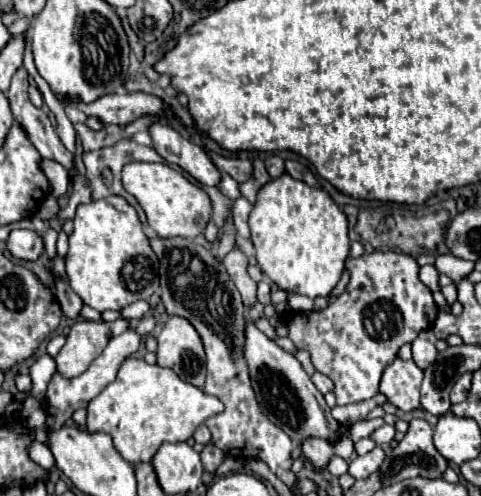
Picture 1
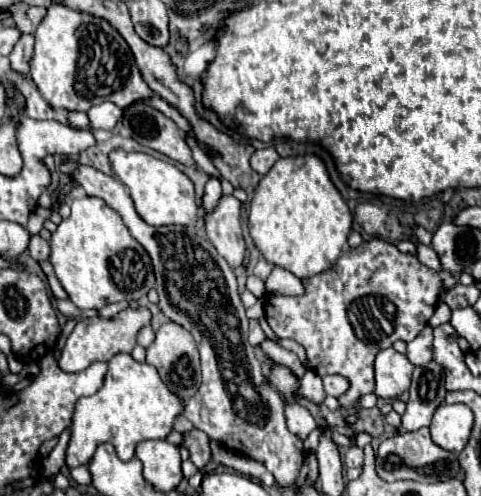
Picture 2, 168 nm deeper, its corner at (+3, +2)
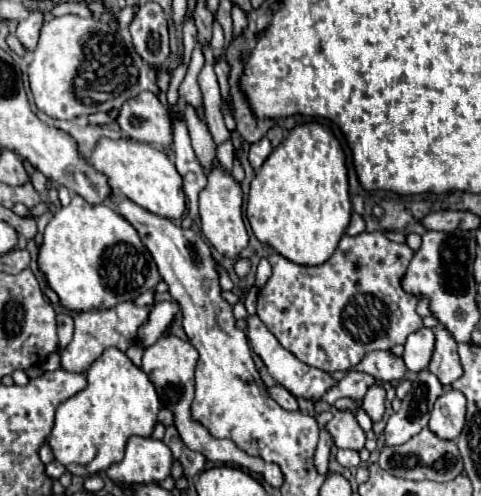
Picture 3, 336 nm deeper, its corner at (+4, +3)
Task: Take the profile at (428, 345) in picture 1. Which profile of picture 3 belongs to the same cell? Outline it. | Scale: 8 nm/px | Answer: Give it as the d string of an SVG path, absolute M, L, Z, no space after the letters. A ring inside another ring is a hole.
M422 328L414 334L410 334L404 348L406 348L406 352L402 358L404 358L406 368L410 372L424 370L432 358L432 350L434 350L434 330Z

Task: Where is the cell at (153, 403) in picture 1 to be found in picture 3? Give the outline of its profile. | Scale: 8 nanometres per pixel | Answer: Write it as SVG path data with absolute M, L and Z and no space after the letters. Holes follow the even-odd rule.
M108 348L86 370L86 388L58 406L48 444L54 458L78 476L90 476L120 462L130 436L150 436L160 402L150 378L134 366L124 352Z

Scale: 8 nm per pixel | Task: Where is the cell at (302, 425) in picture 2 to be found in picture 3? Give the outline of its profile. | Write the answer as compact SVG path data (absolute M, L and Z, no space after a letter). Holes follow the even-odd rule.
M280 384L270 386L270 388L268 388L268 392L270 392L270 396L272 396L272 398L282 406L282 408L286 408L286 410L300 410L300 406L298 406L296 398L294 398L288 390L284 390Z

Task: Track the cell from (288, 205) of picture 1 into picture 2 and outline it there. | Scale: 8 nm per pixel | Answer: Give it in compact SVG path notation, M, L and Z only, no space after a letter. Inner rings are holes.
M315 155L279 159L257 185L255 197L249 209L249 219L247 219L251 239L255 247L259 249L259 253L265 257L265 261L273 267L287 269L299 279L325 273L329 271L329 267L333 267L333 263L343 253L343 247L347 245L347 237L351 233L351 221L353 219L351 219L351 211L347 203L343 201L341 193L331 183L325 163Z

